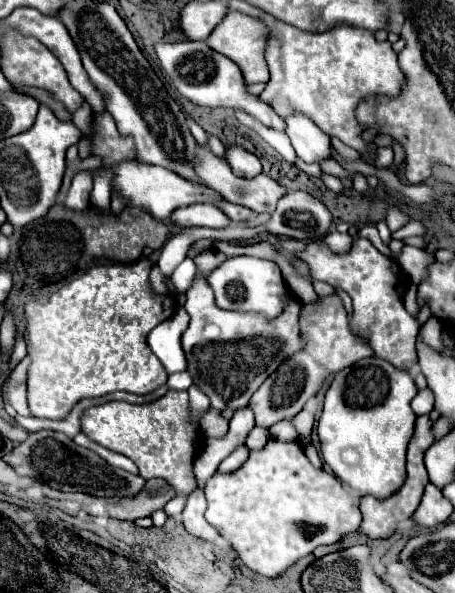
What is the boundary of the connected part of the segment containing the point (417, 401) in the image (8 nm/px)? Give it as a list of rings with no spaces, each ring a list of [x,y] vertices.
[[[425,388],[425,390],[419,390],[419,394],[413,398],[411,408],[417,416],[423,416],[423,414],[429,414],[433,410],[433,402],[435,402],[433,392],[429,388]]]

